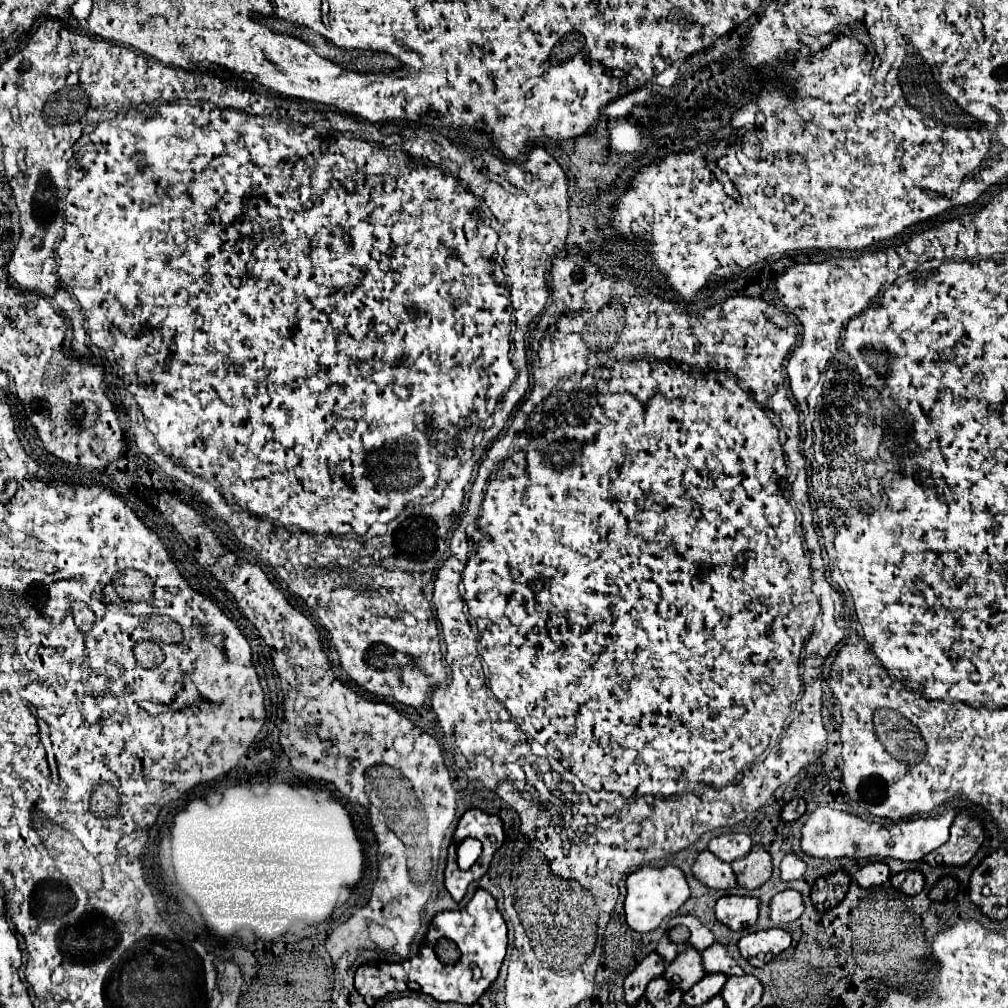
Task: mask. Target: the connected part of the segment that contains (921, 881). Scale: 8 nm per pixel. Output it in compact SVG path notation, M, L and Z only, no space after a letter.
M907 869L907 871L901 871L897 875L891 877L891 885L903 893L909 893L909 895L915 895L923 889L925 885L925 877L919 869Z

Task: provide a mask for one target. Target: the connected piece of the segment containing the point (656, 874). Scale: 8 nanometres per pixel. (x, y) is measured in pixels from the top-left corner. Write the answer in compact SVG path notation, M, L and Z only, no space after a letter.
M675 865L667 867L641 867L639 871L627 877L627 895L625 895L625 917L633 931L645 933L659 927L659 923L673 915L691 895L683 871Z

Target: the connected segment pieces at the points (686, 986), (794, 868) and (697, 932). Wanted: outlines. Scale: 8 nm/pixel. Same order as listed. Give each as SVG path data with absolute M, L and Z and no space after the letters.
M687 947L683 953L679 953L673 963L667 965L663 977L671 981L673 977L679 977L679 989L689 991L697 981L703 979L703 963L701 963L701 953L695 953L693 947Z
M789 853L783 857L781 863L781 879L783 881L791 881L791 879L799 879L807 869L807 863L801 859L801 855Z
M677 915L669 921L669 925L685 925L691 931L689 937L689 945L693 945L697 951L707 949L709 945L715 943L715 935L711 933L711 929L707 925L701 923L701 919L695 919L693 915Z

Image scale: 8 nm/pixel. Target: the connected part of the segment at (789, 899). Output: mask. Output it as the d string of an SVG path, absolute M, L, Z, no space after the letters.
M785 889L781 893L777 893L771 899L771 913L769 917L775 923L789 923L789 921L797 921L803 913L803 897L799 891L795 889Z

